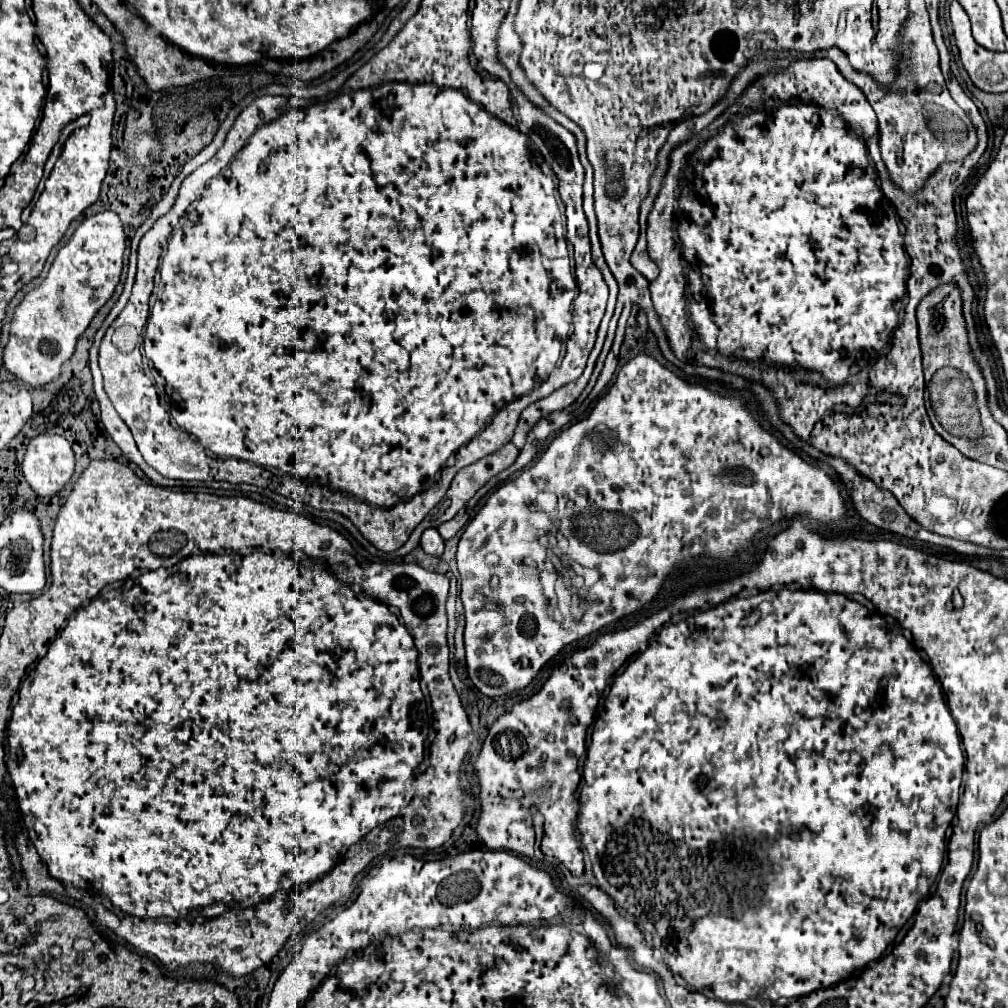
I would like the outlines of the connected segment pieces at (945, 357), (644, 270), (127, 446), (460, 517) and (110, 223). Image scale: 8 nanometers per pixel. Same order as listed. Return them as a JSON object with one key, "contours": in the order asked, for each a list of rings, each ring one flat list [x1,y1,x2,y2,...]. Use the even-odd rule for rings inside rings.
{"contours":[[[944,284,938,286,934,292,930,292,916,310,918,316,918,330,920,330,920,350,922,350,922,366,924,366,924,378,926,382,930,382,932,374,944,366,950,368,958,368,964,374,968,374,968,378,972,380,974,392,976,392,976,402,978,402,978,410,982,414,982,422,994,422,988,404,986,404,986,386,984,386,984,378,980,374,980,368,970,352,968,346,968,336,966,336,966,324,964,324,964,316,962,316,962,298,960,292,956,288,956,284]],[[640,228,640,238,638,238,638,244,636,244,634,254,632,254,632,266,634,266,646,280,654,280,654,278,658,276,656,264,648,258,648,252,646,252,646,228]],[[92,346,90,348,90,370,92,370,92,378,94,378,94,394,100,402,100,412,102,412,102,424,108,432,108,436,120,446,120,450,134,462,138,464,138,468,152,480,156,482,156,470,152,470,144,458,140,456,138,448,136,448,136,442,132,438,132,432,128,430,128,426,122,422,122,418,116,414,112,402,108,400,104,388,102,388,102,374,100,374,100,368,98,368,98,346]],[[462,508,452,520,440,524,440,526,438,526,438,532,440,532,440,536,442,536,444,540,450,540,450,538,452,538,468,520,470,520,470,514,468,514,466,508]],[[114,212,86,218,68,244,58,250,44,282,16,308,10,342,4,348,4,366,30,386,44,386,60,374,60,366,74,354,78,336,88,328,94,314,108,302,120,282,126,236]]]}

